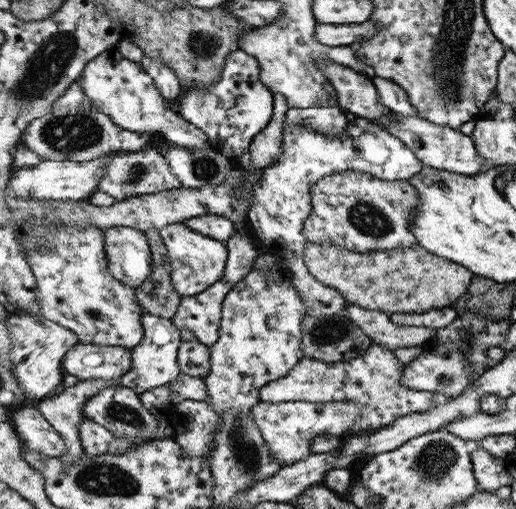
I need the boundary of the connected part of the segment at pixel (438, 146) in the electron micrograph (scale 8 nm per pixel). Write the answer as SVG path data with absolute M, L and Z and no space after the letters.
M393 112L386 120L368 120L380 124L391 135L397 136L417 157L423 165L438 170L472 176L486 169L487 161L479 155L474 141L460 130L454 130L442 124L434 124L418 116L402 115Z

